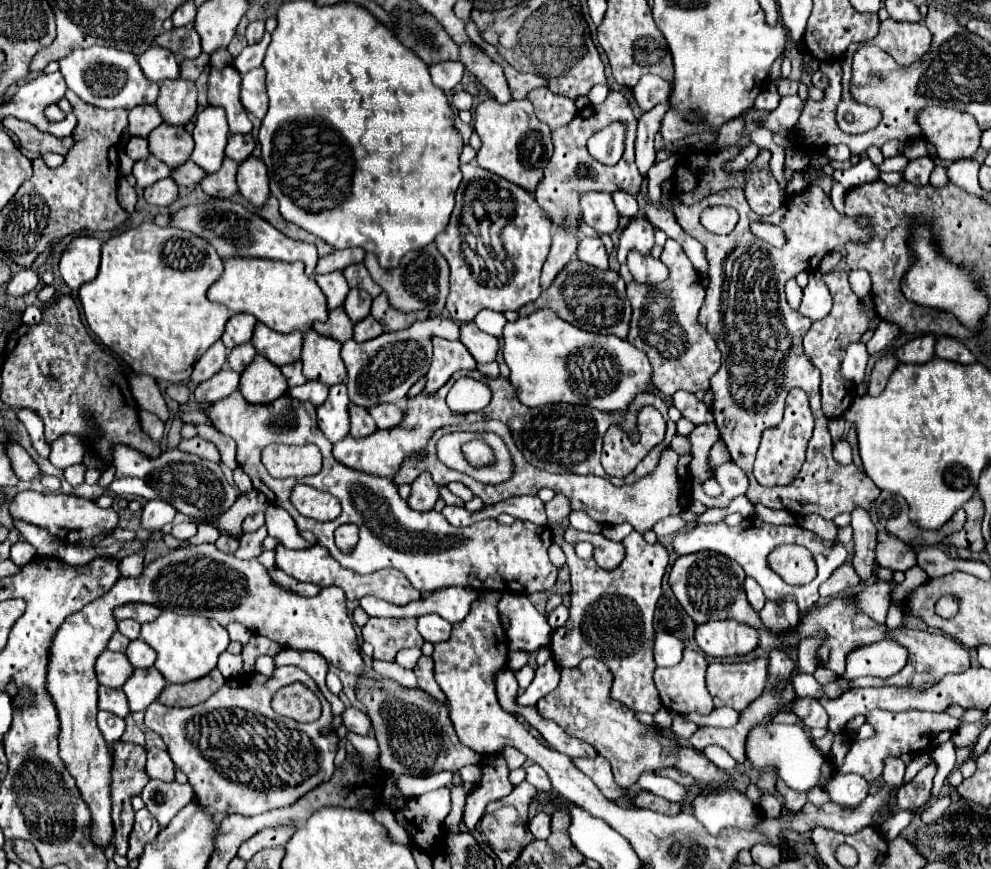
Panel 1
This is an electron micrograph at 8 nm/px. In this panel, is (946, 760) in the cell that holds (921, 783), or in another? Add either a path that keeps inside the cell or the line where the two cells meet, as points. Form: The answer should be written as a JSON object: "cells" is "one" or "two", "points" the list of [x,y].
{"cells":"two","points":[[928,804],[927,801],[929,801],[931,789],[933,789],[933,781],[938,771],[938,765],[936,764],[936,762],[932,761]]}

